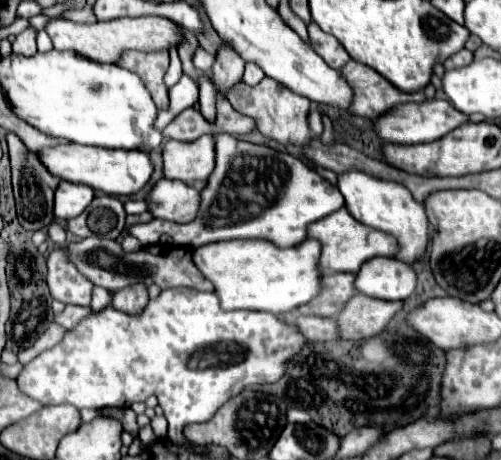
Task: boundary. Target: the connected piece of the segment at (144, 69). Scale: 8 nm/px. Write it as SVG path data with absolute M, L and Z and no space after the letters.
M127 50L125 54L121 54L117 66L135 72L145 82L145 86L149 88L159 110L169 108L167 86L163 82L163 76L169 68L169 52L167 50L155 50L155 52Z

